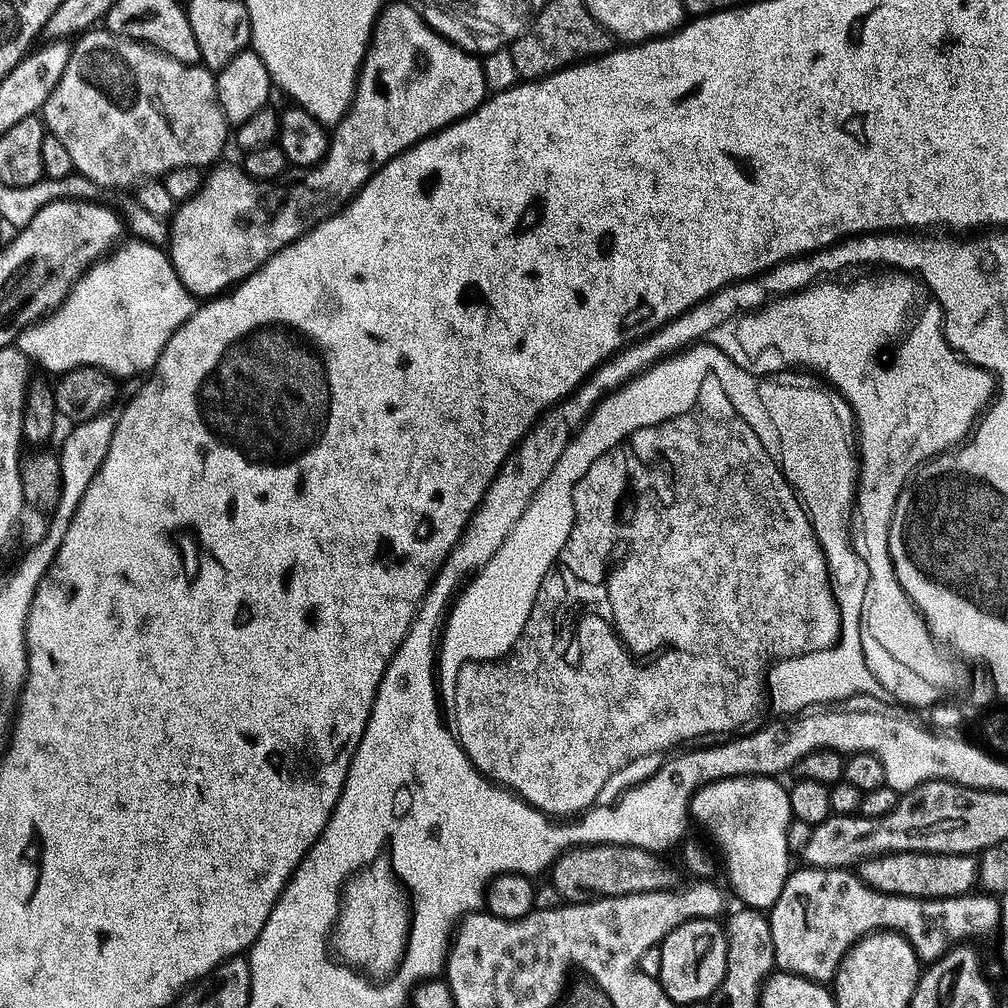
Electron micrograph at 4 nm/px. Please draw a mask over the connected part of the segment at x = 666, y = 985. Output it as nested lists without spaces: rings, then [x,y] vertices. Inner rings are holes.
[[[715,919],[691,920],[674,930],[659,945],[662,950],[662,974],[659,982],[678,1006],[700,1004],[712,999],[726,978],[728,934],[723,923]]]

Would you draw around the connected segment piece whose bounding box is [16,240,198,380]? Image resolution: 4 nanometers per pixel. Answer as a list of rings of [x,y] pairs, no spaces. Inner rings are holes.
[[[130,240],[122,247],[119,247],[114,256],[101,260],[95,267],[91,268],[75,285],[70,295],[64,301],[63,306],[56,312],[53,312],[49,317],[45,317],[44,320],[40,321],[37,325],[28,327],[17,340],[16,347],[29,361],[32,361],[38,366],[40,364],[46,371],[54,374],[53,376],[61,376],[74,371],[74,369],[96,368],[110,373],[110,375],[116,377],[118,380],[143,377],[155,369],[156,364],[160,361],[162,354],[165,352],[166,346],[169,345],[170,338],[196,313],[197,307],[197,299],[182,285],[182,280],[178,278],[177,271],[174,270],[169,253],[165,249],[156,248],[153,244],[148,244],[144,241]]]

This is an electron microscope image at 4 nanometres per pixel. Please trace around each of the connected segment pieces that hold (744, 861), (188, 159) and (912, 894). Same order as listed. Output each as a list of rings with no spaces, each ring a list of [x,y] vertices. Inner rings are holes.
[[[739,776],[719,780],[696,791],[690,805],[691,819],[696,819],[720,847],[723,867],[724,864],[728,867],[728,880],[732,883],[737,898],[741,900],[741,905],[765,914],[771,913],[778,898],[782,898],[782,890],[786,890],[786,882],[794,871],[794,856],[788,850],[788,831],[794,817],[788,797],[789,789],[783,788],[780,783],[779,779],[767,776]]]
[[[93,30],[83,33],[75,41],[70,66],[66,66],[66,74],[62,74],[62,82],[58,82],[54,94],[46,102],[42,119],[45,129],[51,135],[56,136],[58,142],[62,142],[62,146],[66,146],[66,151],[69,152],[71,160],[74,161],[76,172],[79,175],[84,176],[90,182],[94,182],[97,189],[100,190],[104,190],[104,188],[129,188],[132,190],[144,181],[159,181],[172,172],[183,168],[208,170],[219,161],[216,159],[223,154],[224,147],[230,144],[230,125],[226,114],[223,113],[222,103],[219,102],[216,83],[217,77],[203,66],[186,66],[182,62],[174,62],[174,58],[170,58],[146,44],[139,44],[133,40],[123,40],[120,36],[116,36],[107,30]]]
[[[903,852],[889,856],[875,856],[859,865],[858,875],[871,888],[919,900],[945,900],[955,896],[967,896],[977,887],[980,866],[976,856],[943,856],[933,852]]]

